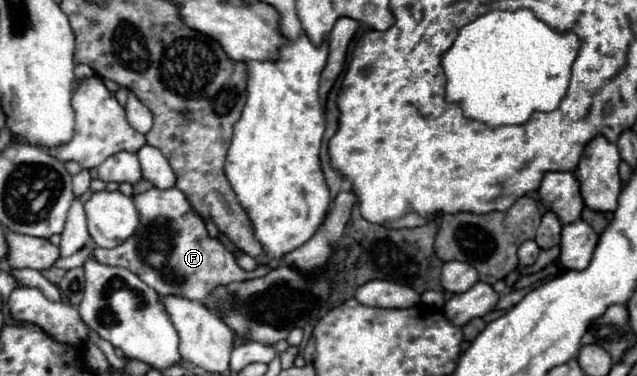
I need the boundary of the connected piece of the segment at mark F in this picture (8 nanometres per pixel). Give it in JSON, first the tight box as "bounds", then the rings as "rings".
{"bounds":[57,188,269,302],"rings":[[[149,188],[147,192],[133,196],[133,200],[141,224],[131,238],[127,238],[115,248],[99,248],[95,244],[85,244],[73,256],[59,258],[57,266],[69,270],[75,266],[83,266],[87,258],[95,258],[97,262],[107,266],[129,268],[161,296],[181,296],[199,302],[205,302],[219,286],[229,286],[269,272],[269,266],[257,266],[253,272],[239,268],[235,256],[217,238],[209,236],[203,218],[191,208],[189,200],[181,190]]]}

